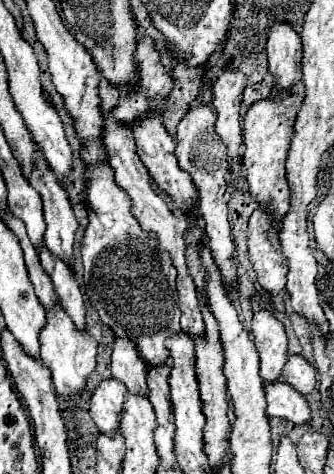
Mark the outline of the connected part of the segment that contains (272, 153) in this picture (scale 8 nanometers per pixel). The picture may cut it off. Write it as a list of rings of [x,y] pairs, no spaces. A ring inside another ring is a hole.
[[[300,80],[292,84],[282,96],[284,98],[272,98],[272,96],[260,98],[248,108],[246,118],[244,118],[244,146],[246,146],[244,168],[248,174],[250,192],[260,202],[260,206],[266,206],[268,210],[272,210],[272,214],[276,216],[276,222],[280,222],[284,214],[288,212],[290,190],[286,182],[284,162],[286,162],[288,146],[292,142],[294,122],[304,102],[304,82]]]

